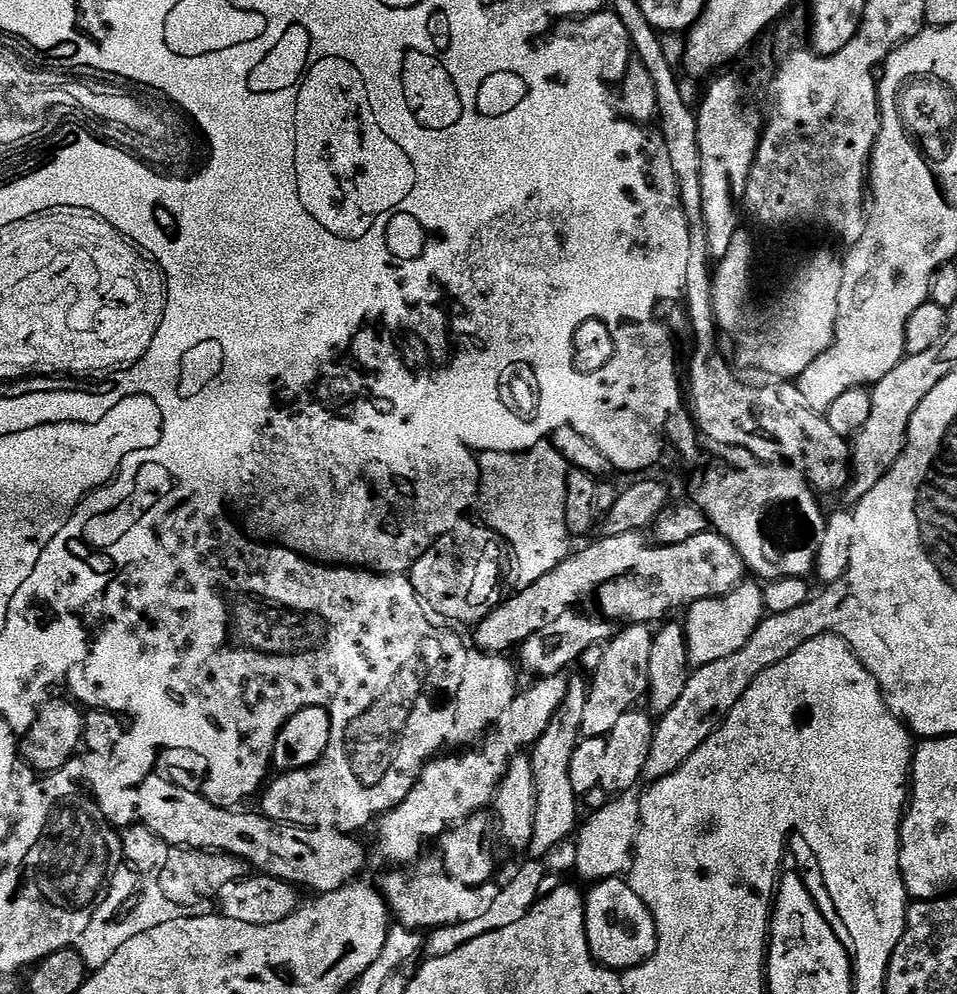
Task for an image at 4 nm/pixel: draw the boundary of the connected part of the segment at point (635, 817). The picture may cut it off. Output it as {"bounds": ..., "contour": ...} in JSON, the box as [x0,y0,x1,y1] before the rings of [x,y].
{"bounds":[576,794,640,882],"contour":[[[620,794],[604,804],[588,821],[579,825],[576,842],[576,872],[584,880],[597,882],[627,873],[632,867],[636,838],[640,835],[640,801],[632,794]]]}

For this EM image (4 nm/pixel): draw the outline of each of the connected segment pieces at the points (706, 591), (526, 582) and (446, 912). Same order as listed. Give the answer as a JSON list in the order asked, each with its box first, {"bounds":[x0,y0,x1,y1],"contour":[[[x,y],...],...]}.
[{"bounds":[598,530,746,625],"contour":[[[709,530],[694,538],[686,538],[686,542],[678,546],[662,544],[645,547],[640,561],[626,575],[603,584],[598,590],[598,597],[600,608],[605,612],[601,613],[609,621],[651,625],[652,620],[663,621],[668,616],[667,612],[675,608],[683,609],[703,600],[730,594],[745,580],[746,565],[738,548],[720,532]]]},{"bounds":[476,442,570,587],"contour":[[[543,442],[522,452],[486,451],[477,457],[478,491],[476,508],[484,520],[483,525],[499,533],[513,550],[513,557],[518,558],[518,584],[528,587],[539,578],[545,577],[550,570],[561,564],[570,554],[570,533],[567,528],[566,500],[567,476],[569,463],[550,442]]]},{"bounds":[382,856,465,930],"contour":[[[436,856],[429,860],[421,859],[418,865],[420,873],[417,876],[412,876],[409,880],[404,876],[392,876],[382,887],[382,895],[388,901],[391,915],[399,923],[417,930],[431,930],[440,928],[443,924],[455,924],[465,911],[465,901],[456,900],[456,895],[464,888],[463,878],[451,876]]]}]

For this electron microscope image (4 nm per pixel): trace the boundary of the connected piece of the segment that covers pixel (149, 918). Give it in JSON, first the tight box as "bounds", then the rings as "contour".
{"bounds":[80,866,182,970],"contour":[[[122,866],[114,875],[108,886],[108,904],[100,908],[100,916],[96,916],[96,924],[88,928],[88,936],[84,936],[84,944],[80,944],[80,956],[84,960],[85,969],[95,970],[106,966],[106,962],[130,938],[142,934],[142,930],[154,930],[154,926],[163,926],[166,922],[174,922],[182,915],[181,905],[170,902],[166,894],[162,894],[162,886],[155,875],[136,872],[133,868]]]}

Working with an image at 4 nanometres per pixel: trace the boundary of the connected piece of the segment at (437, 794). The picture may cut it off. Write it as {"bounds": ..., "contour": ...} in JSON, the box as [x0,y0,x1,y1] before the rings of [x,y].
{"bounds":[379,675,568,860],"contour":[[[563,675],[542,676],[535,683],[533,688],[526,689],[524,693],[521,691],[515,697],[516,709],[505,709],[494,727],[494,733],[483,743],[459,754],[437,758],[417,778],[416,785],[402,803],[379,817],[380,850],[388,859],[404,860],[408,856],[419,859],[424,840],[438,835],[451,824],[459,825],[484,810],[480,808],[487,804],[489,807],[495,801],[496,789],[500,787],[500,780],[512,757],[532,748],[566,698],[568,681]]]}

